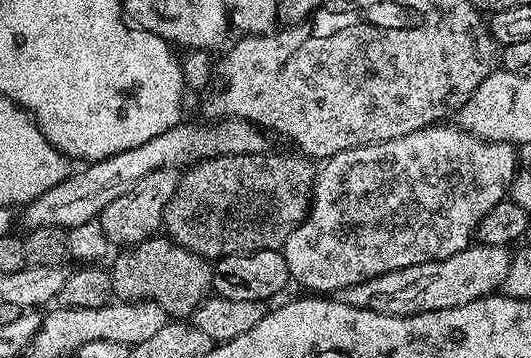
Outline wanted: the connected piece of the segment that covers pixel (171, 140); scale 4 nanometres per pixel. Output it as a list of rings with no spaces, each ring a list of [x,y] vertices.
[[[221,118],[214,124],[217,124],[214,128],[208,128],[205,124],[182,122],[151,138],[151,142],[143,142],[143,146],[135,146],[131,150],[123,150],[117,156],[90,163],[86,172],[74,171],[59,186],[51,186],[51,190],[35,198],[31,204],[24,205],[23,212],[28,227],[35,229],[51,226],[81,230],[84,224],[89,224],[92,220],[94,223],[102,210],[115,202],[115,198],[123,198],[123,194],[127,194],[138,182],[147,178],[151,170],[185,166],[210,156],[244,156],[266,151],[266,133],[256,124],[236,118]]]

